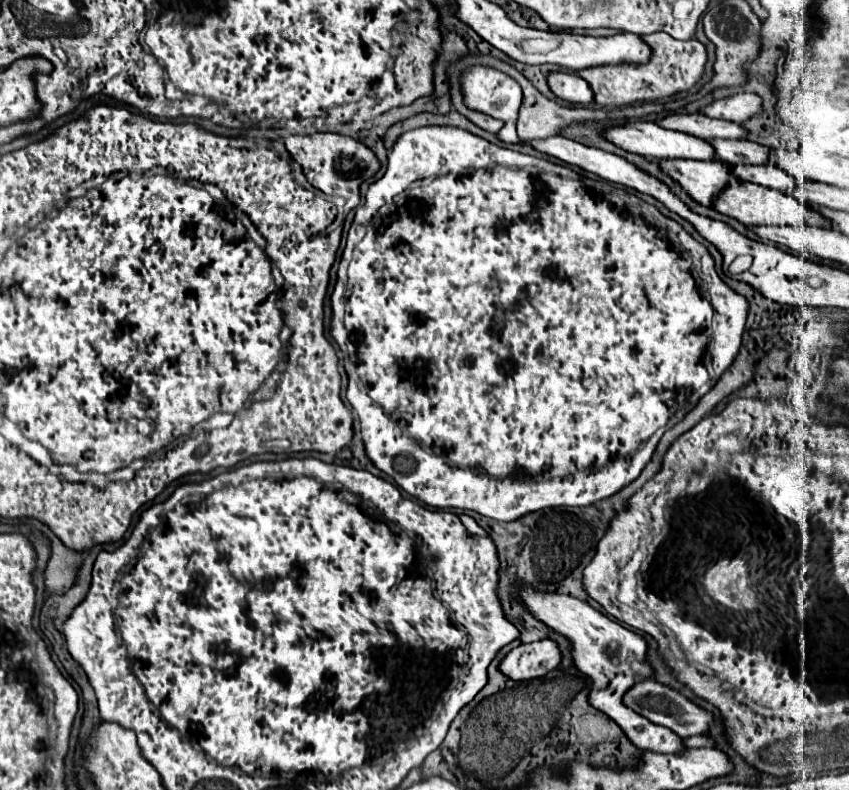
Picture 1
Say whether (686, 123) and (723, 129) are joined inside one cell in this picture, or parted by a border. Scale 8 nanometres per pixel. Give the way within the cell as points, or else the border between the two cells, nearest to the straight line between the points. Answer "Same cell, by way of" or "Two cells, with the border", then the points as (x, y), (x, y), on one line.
Same cell, by way of (691, 124)

